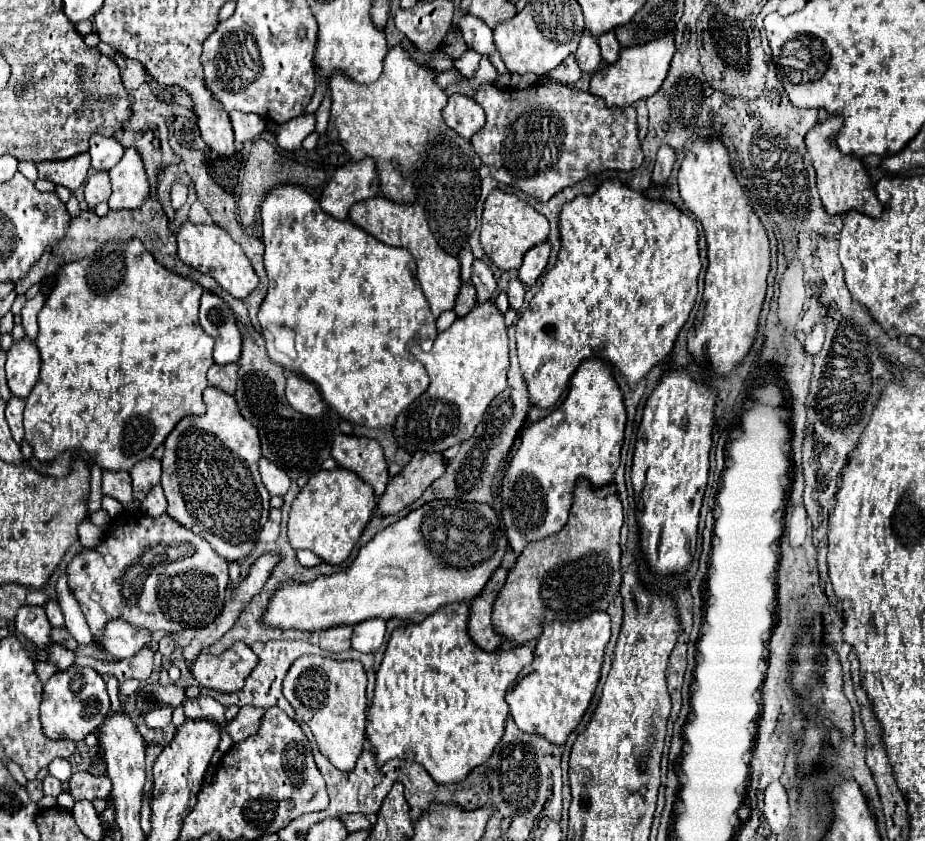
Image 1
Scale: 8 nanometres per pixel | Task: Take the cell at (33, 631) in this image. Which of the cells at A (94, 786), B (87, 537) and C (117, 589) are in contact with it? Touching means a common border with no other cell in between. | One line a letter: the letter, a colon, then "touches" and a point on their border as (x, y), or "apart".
A: apart
B: apart
C: apart

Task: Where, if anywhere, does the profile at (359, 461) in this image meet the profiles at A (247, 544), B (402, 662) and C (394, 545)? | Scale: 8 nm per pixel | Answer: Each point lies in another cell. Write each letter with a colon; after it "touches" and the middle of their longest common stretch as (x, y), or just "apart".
A: apart
B: apart
C: apart

